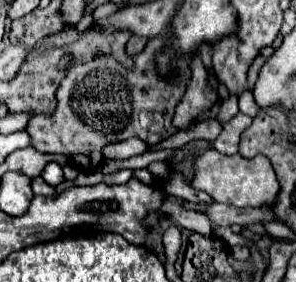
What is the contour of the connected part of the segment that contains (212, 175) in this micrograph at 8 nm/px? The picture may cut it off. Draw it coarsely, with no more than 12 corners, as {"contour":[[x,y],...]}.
{"contour":[[208,148],[192,188],[216,202],[270,206],[278,180],[268,158]]}

